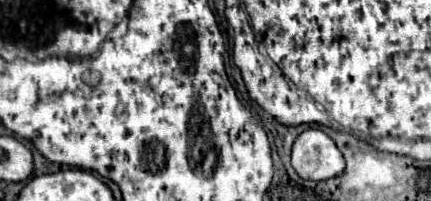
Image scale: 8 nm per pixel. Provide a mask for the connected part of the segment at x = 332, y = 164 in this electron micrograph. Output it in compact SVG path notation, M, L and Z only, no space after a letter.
M306 129L292 147L292 167L302 179L324 181L344 173L346 163L336 143L320 129Z

